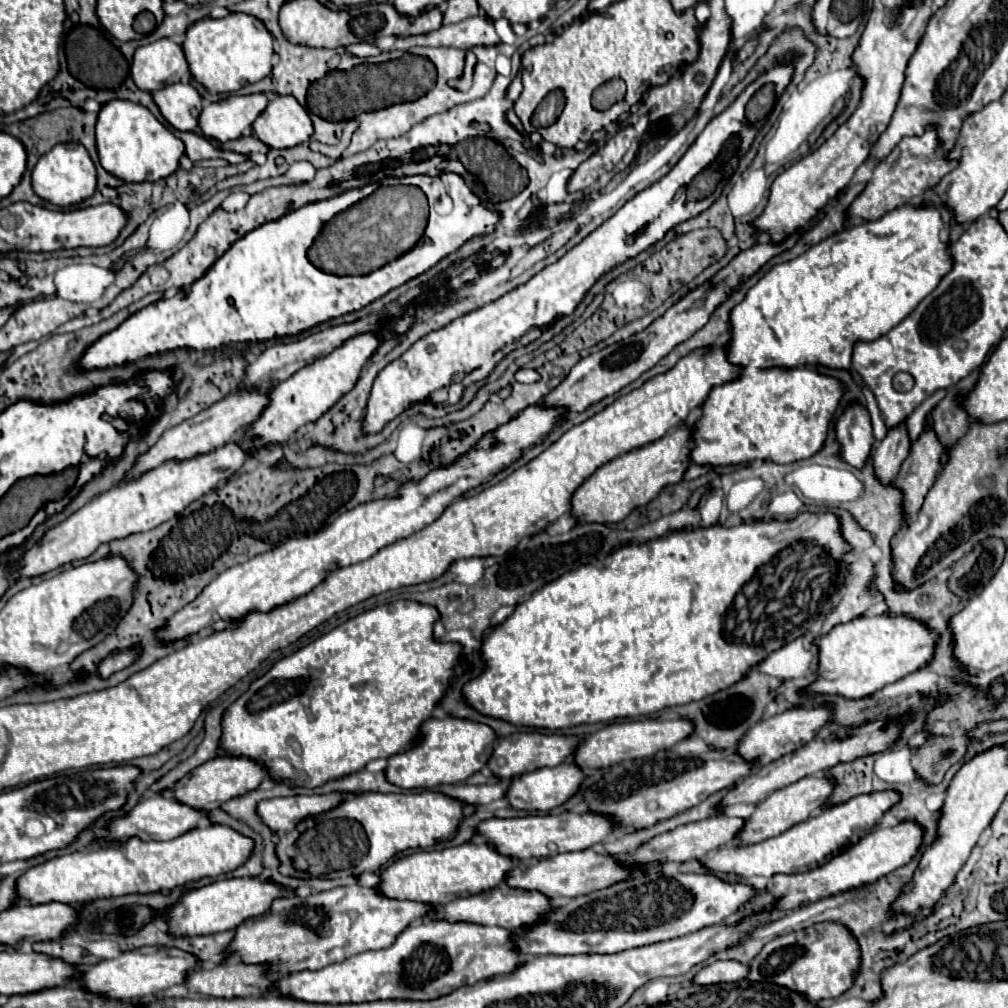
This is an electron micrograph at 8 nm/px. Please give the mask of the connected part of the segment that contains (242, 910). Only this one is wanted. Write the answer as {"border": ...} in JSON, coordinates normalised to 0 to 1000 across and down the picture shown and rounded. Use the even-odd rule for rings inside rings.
{"border":[[[226,871],[214,873],[202,881],[188,883],[183,891],[167,905],[167,923],[175,929],[196,929],[214,927],[236,921],[242,913],[260,909],[270,899],[270,893],[280,889],[280,877],[256,871]]]}

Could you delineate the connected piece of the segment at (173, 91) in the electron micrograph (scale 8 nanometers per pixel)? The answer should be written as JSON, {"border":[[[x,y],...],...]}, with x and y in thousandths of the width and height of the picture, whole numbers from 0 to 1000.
{"border":[[[169,83],[161,89],[151,93],[153,101],[157,103],[161,115],[175,127],[175,129],[194,129],[198,111],[200,111],[200,95],[190,83]]]}

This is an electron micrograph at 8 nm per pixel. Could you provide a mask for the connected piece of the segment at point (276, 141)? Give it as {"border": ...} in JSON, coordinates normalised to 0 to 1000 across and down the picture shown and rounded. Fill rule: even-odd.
{"border":[[[274,95],[250,123],[254,135],[268,147],[290,147],[310,135],[310,119],[292,95]]]}

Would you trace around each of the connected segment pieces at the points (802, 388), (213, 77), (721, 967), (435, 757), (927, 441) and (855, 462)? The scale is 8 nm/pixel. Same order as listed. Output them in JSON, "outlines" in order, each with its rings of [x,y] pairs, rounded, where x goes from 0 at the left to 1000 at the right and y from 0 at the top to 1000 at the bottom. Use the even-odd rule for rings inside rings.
{"outlines":[[[[802,363],[748,367],[728,379],[710,383],[706,385],[702,397],[696,401],[696,413],[688,421],[690,442],[685,450],[687,458],[722,462],[722,460],[746,458],[752,454],[766,456],[770,460],[786,460],[792,456],[800,456],[817,444],[823,417],[827,415],[837,391],[839,391],[839,383],[835,377],[815,371],[810,365],[802,365]]],[[[226,14],[224,18],[200,18],[185,30],[181,44],[192,79],[202,83],[208,91],[236,91],[242,81],[260,79],[270,69],[270,34],[246,14]]],[[[710,952],[698,958],[690,968],[688,976],[714,976],[714,974],[730,974],[742,970],[742,958],[732,952]]],[[[450,710],[440,714],[427,712],[419,718],[419,738],[385,752],[383,772],[397,782],[431,782],[435,778],[460,776],[484,758],[490,746],[490,736],[492,726],[484,718]]],[[[923,409],[919,413],[919,423],[915,431],[911,433],[911,437],[905,438],[903,450],[887,476],[887,480],[897,486],[897,506],[901,512],[913,506],[919,488],[925,484],[929,470],[935,464],[935,450],[937,440],[933,440],[933,435],[927,429],[927,417]]],[[[855,403],[841,405],[829,419],[831,437],[835,440],[835,454],[849,464],[855,464],[857,456],[867,444],[863,413]]]]}

